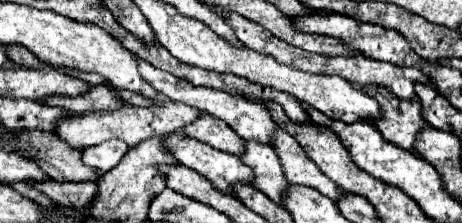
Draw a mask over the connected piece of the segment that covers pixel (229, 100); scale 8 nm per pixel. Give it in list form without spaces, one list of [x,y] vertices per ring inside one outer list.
[[[140,60],[140,76],[152,84],[162,96],[174,100],[174,102],[184,102],[188,106],[194,106],[198,110],[204,110],[220,120],[224,120],[240,138],[244,140],[256,140],[260,144],[268,144],[268,146],[274,146],[274,138],[276,138],[276,132],[278,132],[278,124],[272,120],[272,114],[268,112],[268,108],[264,108],[262,104],[258,102],[250,102],[250,100],[244,100],[244,98],[238,98],[238,96],[232,96],[232,94],[226,94],[222,90],[212,90],[212,88],[196,88],[192,84],[188,84],[186,80],[182,78],[176,78],[164,70],[158,70],[154,68],[152,64]]]

